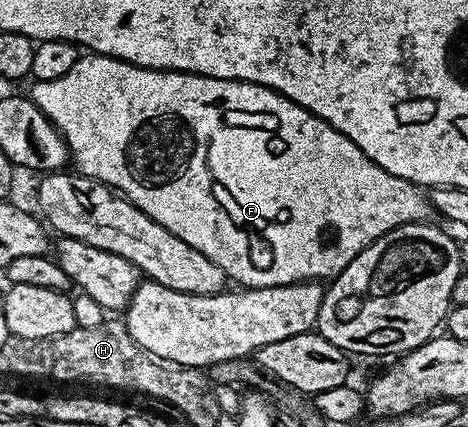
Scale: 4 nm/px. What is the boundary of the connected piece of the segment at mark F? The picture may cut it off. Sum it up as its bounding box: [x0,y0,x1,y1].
[28,54,432,289]

